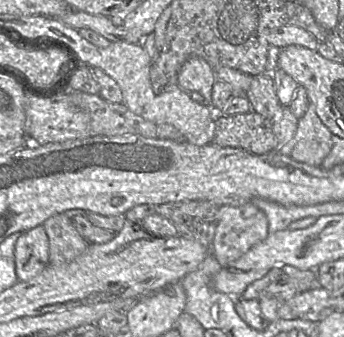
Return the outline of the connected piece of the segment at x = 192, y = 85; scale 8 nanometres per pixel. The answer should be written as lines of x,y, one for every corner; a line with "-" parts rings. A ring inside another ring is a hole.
200,57
189,58
181,67
177,80
184,89
198,92
203,97
203,105
211,107
212,87
216,82
214,69

